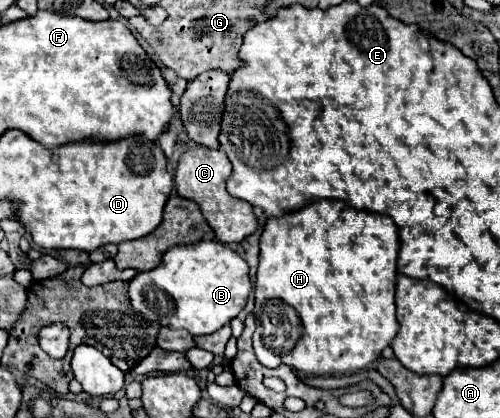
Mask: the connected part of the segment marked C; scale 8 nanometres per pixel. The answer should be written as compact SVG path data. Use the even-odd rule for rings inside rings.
M194 146L186 150L178 162L174 184L178 190L178 196L194 200L210 228L214 230L216 238L222 244L230 242L242 242L246 236L250 236L256 228L256 216L252 212L252 206L240 198L234 198L226 192L226 178L232 174L232 166L228 164L228 158L224 156L224 150L210 150L204 146Z

